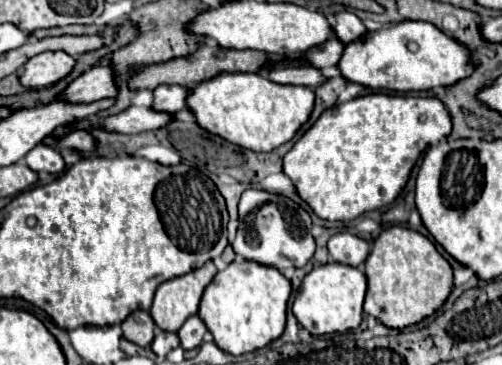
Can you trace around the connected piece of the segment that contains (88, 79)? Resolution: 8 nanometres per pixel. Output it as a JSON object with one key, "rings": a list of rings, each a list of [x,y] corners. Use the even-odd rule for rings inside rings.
{"rings":[[[109,65],[105,73],[83,73],[79,75],[65,91],[63,99],[77,99],[77,103],[91,103],[97,99],[105,97],[115,97],[117,95],[117,85],[115,85],[115,71]]]}

